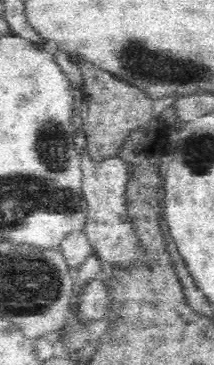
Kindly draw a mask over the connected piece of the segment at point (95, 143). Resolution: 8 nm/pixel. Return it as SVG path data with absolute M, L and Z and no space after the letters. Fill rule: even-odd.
M71 58L70 62L82 78L80 118L86 134L86 150L96 161L107 157L117 157L123 139L129 132L151 119L159 118L161 112L177 100L177 96L173 95L151 97L141 87L127 83L123 77L117 77L109 71L97 68L90 62L77 62L75 58Z

